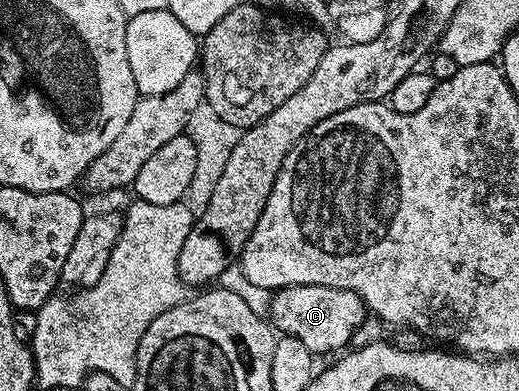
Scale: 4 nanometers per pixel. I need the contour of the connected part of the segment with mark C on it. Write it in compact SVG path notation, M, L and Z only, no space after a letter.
M287 286L276 289L269 301L268 319L278 333L299 338L307 350L315 354L337 354L357 332L357 327L367 317L365 303L351 290L339 290L331 286Z

